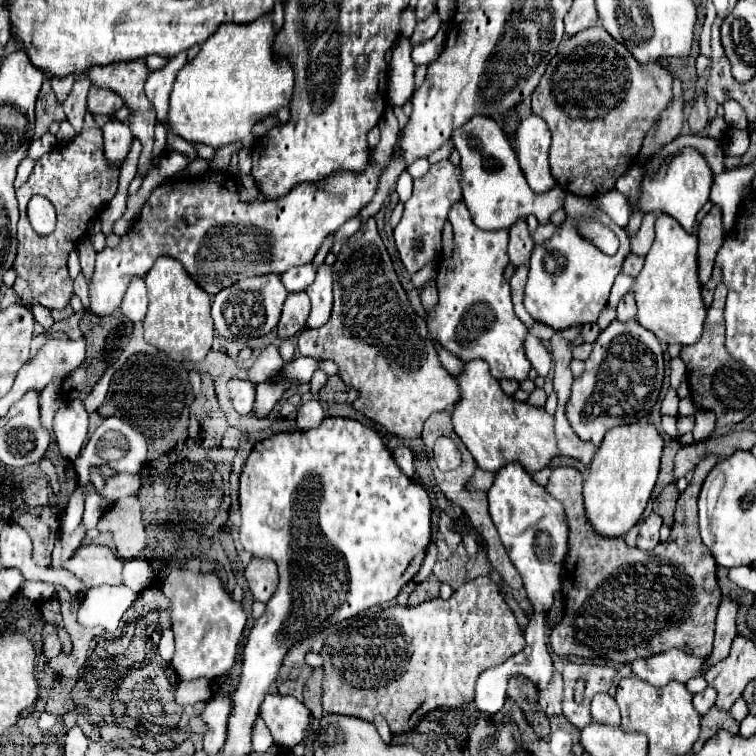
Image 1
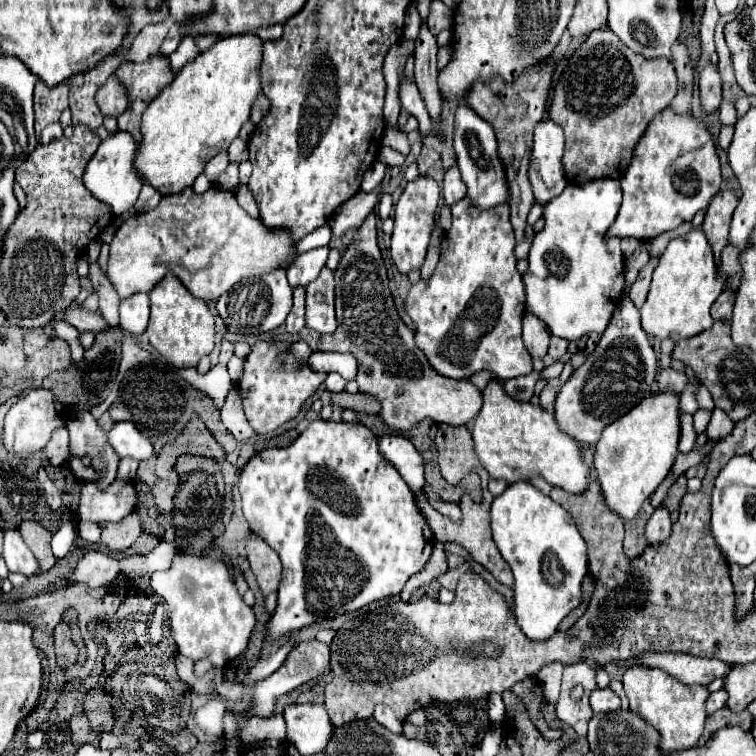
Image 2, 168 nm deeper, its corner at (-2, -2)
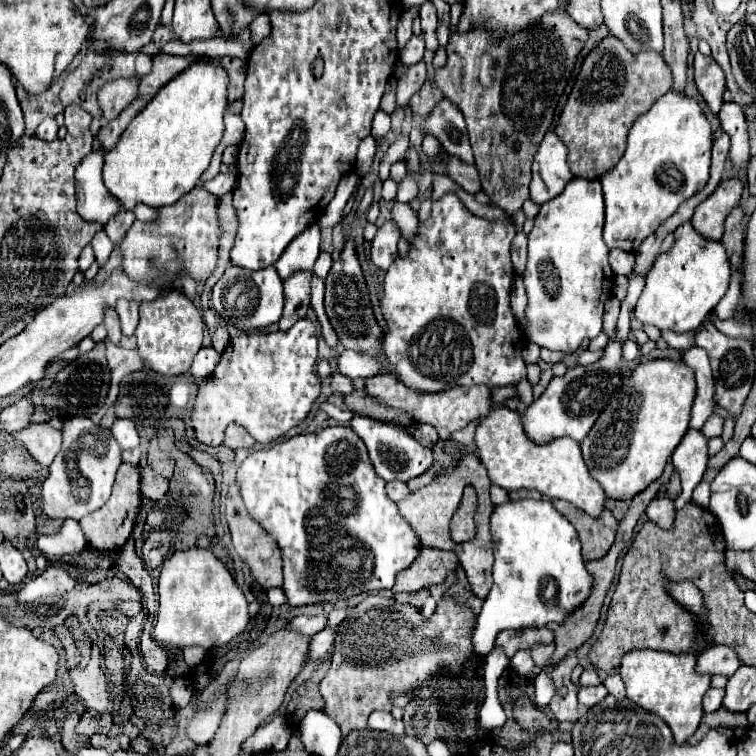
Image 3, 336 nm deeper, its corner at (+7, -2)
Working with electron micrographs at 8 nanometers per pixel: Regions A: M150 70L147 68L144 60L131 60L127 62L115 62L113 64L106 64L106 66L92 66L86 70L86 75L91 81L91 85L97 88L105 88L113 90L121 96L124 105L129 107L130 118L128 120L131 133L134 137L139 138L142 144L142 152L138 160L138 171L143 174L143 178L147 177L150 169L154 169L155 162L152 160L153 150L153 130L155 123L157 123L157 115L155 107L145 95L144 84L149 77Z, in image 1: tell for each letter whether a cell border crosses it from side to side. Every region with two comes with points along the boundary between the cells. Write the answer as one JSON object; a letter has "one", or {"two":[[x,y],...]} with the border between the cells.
{"A":"one"}

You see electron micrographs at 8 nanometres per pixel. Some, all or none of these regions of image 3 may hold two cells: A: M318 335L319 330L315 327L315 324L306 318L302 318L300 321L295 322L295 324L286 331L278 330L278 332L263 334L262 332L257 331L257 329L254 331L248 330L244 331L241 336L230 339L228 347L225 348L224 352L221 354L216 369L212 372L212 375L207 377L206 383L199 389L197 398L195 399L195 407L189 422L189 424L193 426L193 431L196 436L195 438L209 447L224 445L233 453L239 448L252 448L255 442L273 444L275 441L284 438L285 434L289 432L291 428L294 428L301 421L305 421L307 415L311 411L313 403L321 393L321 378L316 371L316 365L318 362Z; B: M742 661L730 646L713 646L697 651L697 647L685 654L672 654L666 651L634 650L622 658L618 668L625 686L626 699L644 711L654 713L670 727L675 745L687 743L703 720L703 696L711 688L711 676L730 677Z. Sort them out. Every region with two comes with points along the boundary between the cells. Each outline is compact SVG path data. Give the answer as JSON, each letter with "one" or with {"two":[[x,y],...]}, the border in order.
{"A":{"two":[[255,441],[241,425],[232,422],[224,431],[223,444]]},"B":{"two":[[698,652],[695,657],[694,670],[697,673],[706,674],[710,677]]}}

